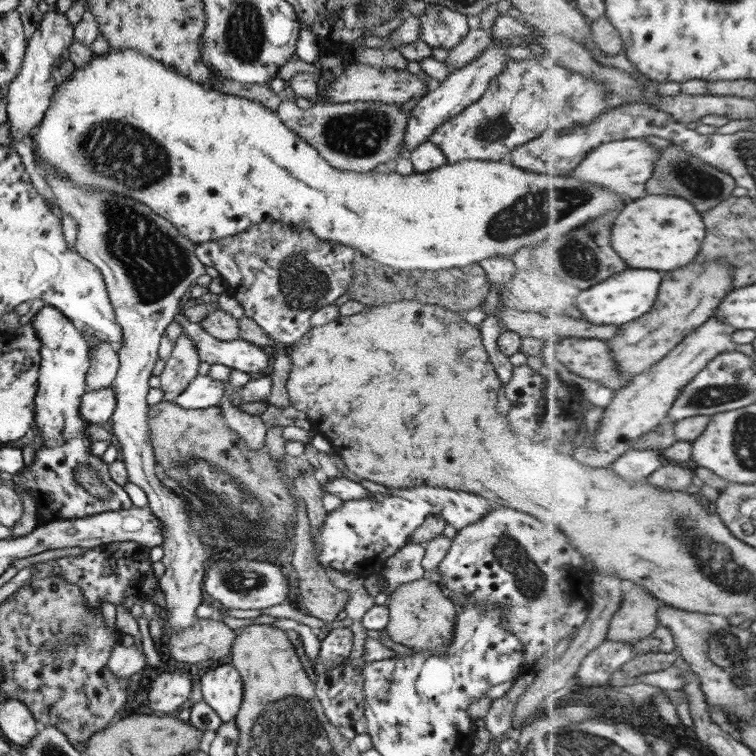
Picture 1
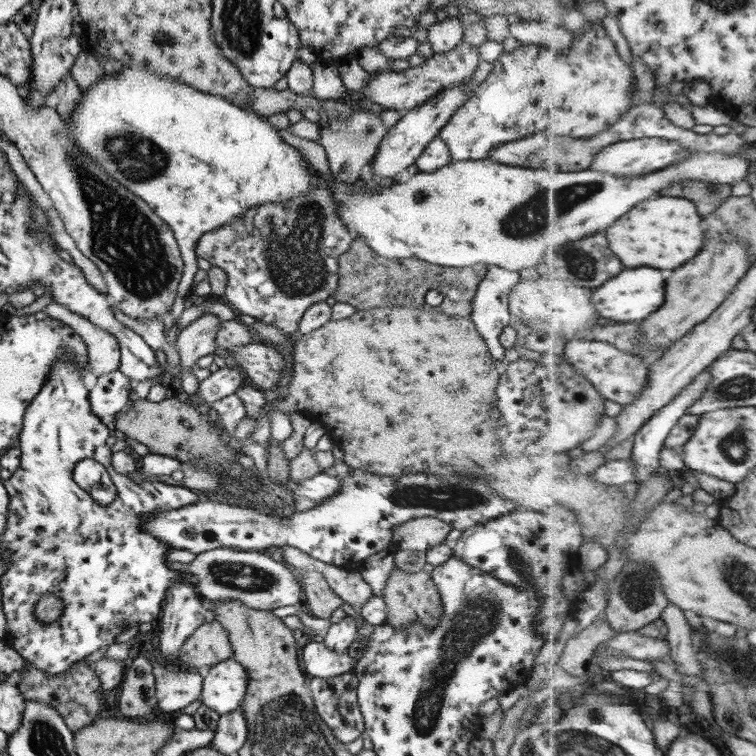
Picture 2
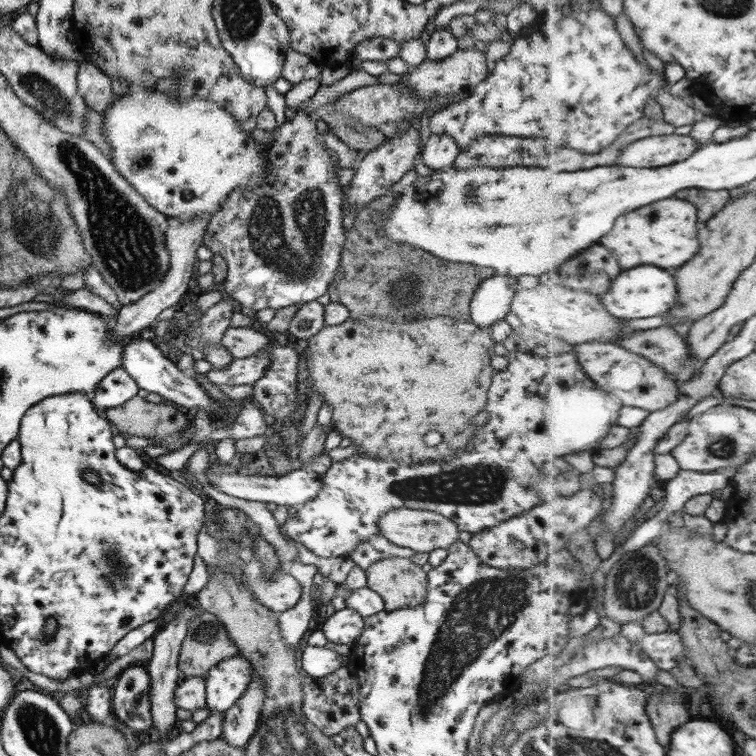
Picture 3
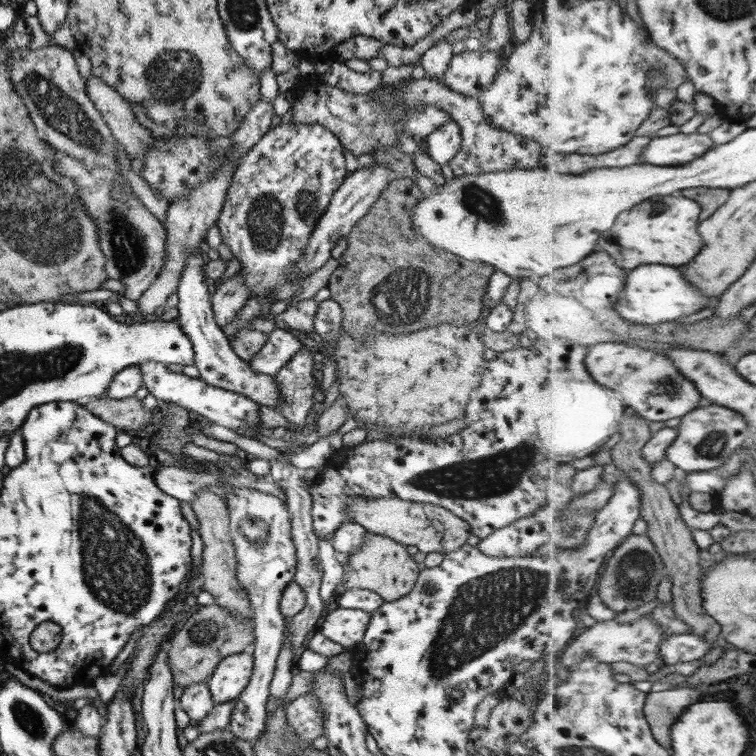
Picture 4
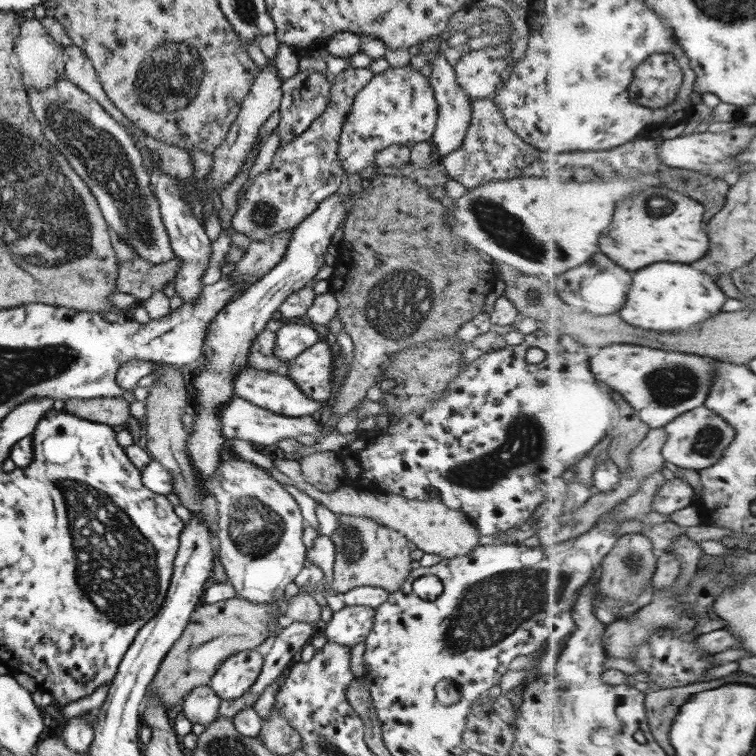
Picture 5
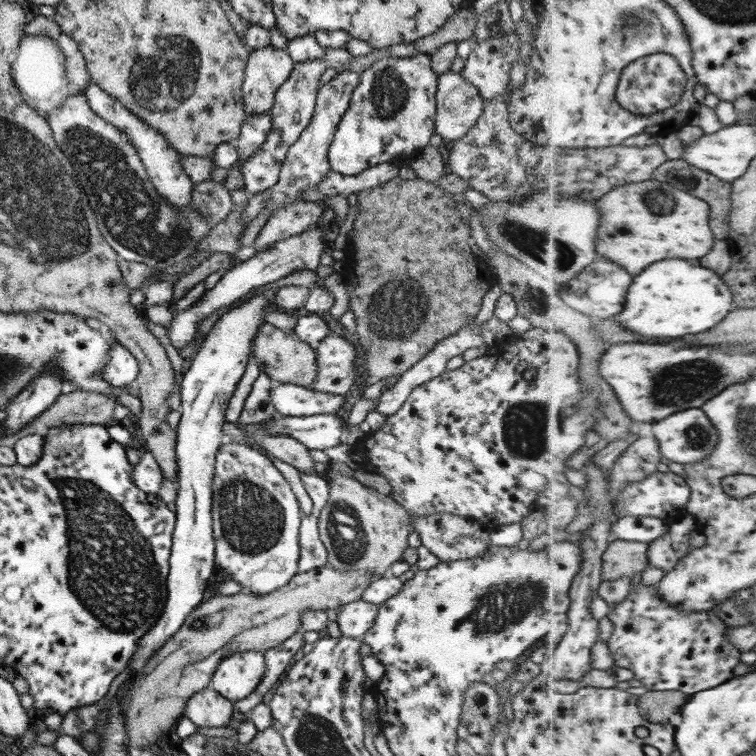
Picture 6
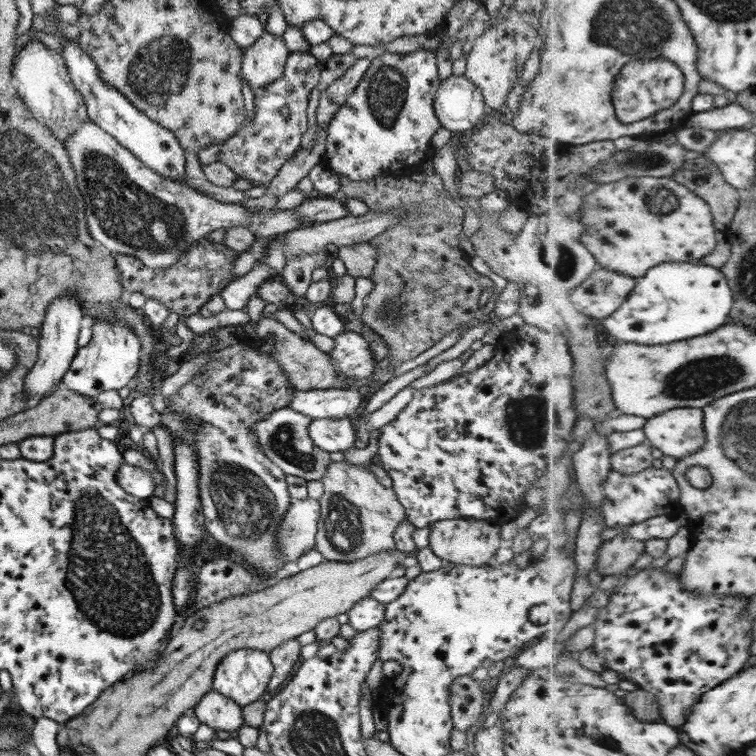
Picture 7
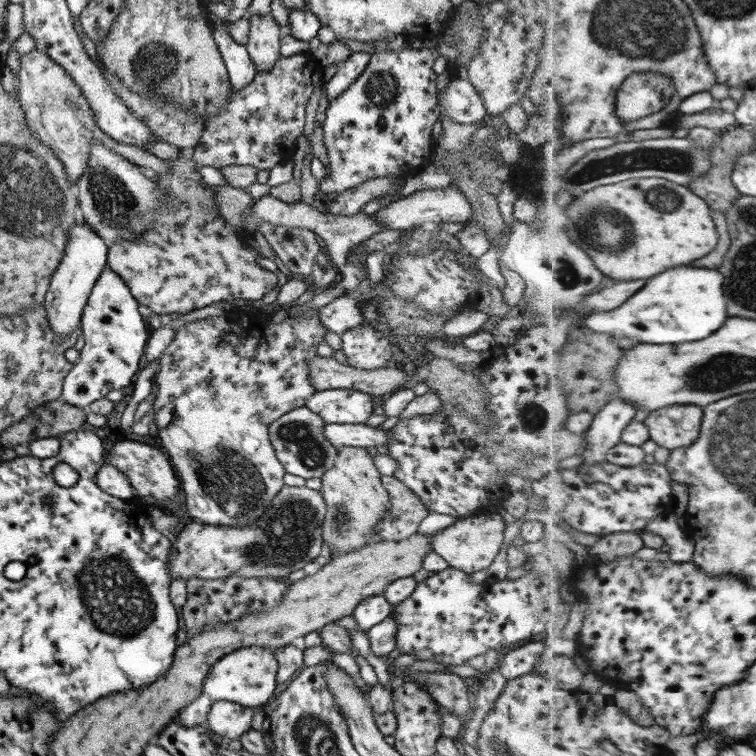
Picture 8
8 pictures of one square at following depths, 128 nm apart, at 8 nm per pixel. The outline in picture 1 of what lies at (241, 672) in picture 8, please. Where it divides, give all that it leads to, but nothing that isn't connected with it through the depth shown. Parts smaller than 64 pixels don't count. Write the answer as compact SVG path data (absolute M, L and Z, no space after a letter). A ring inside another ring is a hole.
M227 663L219 664L198 677L202 701L206 702L221 722L233 720L241 706L242 680L240 674Z

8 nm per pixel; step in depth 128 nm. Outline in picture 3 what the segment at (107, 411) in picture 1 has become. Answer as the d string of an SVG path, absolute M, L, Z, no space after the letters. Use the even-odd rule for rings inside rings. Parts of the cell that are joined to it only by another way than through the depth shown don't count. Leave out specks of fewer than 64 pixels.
M119 367L99 381L98 386L93 390L91 404L95 410L97 408L102 410L113 408L134 398L139 389L135 382L129 378L129 374Z

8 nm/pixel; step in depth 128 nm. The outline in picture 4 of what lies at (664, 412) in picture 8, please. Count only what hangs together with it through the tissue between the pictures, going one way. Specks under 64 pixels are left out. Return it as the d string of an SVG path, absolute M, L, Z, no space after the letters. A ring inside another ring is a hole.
M713 404L697 407L687 413L677 427L678 435L667 450L666 458L683 474L723 467L749 440L750 432L750 426L740 412Z

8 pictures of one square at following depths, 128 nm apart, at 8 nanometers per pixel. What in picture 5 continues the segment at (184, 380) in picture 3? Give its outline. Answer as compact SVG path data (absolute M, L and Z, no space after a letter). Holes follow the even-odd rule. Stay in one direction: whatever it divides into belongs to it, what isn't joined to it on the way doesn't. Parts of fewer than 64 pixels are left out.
M233 397L227 404L220 408L220 425L224 436L229 440L239 438L246 440L255 446L262 446L267 451L274 451L276 442L281 438L295 438L301 434L311 434L315 438L321 425L317 422L317 416L308 417L288 417L280 414L273 414L269 410L259 408L242 398Z

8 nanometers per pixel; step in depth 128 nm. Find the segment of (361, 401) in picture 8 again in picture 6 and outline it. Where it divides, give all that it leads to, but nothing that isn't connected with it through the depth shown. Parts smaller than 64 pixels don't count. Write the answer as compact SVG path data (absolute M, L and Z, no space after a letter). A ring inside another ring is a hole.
M273 383L268 396L276 412L282 416L334 415L343 404L343 395L314 392L290 383Z

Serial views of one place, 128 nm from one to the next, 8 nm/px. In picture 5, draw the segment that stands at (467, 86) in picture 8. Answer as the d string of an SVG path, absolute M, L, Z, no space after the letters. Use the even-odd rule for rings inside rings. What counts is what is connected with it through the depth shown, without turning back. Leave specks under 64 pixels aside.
M441 49L437 51L437 55L429 62L431 62L431 73L427 76L427 80L432 88L438 109L434 131L429 142L438 162L439 159L449 154L452 150L457 150L461 144L471 119L471 110L469 110L471 98L455 82L454 68L443 58Z

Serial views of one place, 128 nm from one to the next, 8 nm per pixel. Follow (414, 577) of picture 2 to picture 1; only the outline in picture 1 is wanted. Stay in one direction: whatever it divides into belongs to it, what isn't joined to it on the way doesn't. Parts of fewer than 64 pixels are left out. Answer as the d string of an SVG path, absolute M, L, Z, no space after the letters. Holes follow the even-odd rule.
M434 578L420 579L397 585L391 592L386 608L388 623L385 632L393 642L403 644L413 651L431 652L438 655L448 651L453 629L456 607L442 594Z

